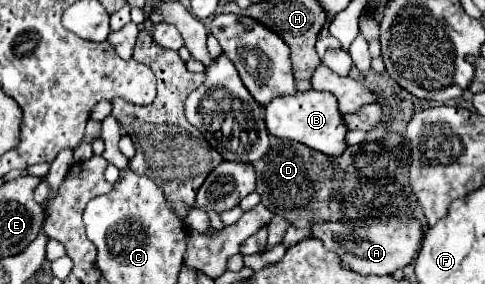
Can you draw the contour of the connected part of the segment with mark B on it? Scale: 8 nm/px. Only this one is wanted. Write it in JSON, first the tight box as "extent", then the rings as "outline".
{"extent":[264,90,348,158],"outline":[[[310,90],[310,92],[298,92],[294,96],[274,98],[268,106],[264,106],[264,114],[266,114],[266,118],[264,118],[266,128],[276,138],[302,142],[308,148],[328,154],[332,158],[338,158],[348,148],[348,142],[346,142],[348,130],[344,126],[344,120],[342,120],[334,94]]]}

